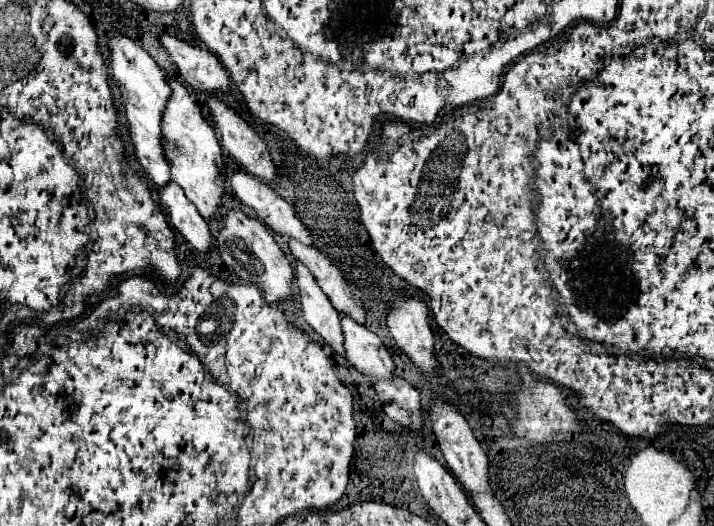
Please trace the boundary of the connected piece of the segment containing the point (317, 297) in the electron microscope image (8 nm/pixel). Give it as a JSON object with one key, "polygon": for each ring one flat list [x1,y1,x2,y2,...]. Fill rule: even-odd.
{"polygon":[[295,259,295,283,299,287,305,321,331,345,335,353,343,355,343,333,339,325,339,313,331,305,329,297,319,289,313,273,299,259]]}

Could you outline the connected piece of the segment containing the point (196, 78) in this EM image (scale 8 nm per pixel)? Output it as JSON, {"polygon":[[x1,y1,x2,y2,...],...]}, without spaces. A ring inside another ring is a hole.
{"polygon":[[159,33,159,43,165,47,171,61,177,65,179,75,193,89,209,93,229,89,229,75,211,51,193,47,169,33]]}

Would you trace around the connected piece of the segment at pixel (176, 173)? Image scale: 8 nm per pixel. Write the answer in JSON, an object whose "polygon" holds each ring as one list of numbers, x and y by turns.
{"polygon":[[167,77,171,87,171,97,161,115,161,131,163,139,161,145,165,149,165,161,169,163,169,171,175,183,179,183,187,195,187,199,199,209,199,213,209,219,215,215,223,185,221,185,221,169,223,169,223,153,221,145,215,137,215,131,201,115,199,105,189,97,189,91,173,77]]}

